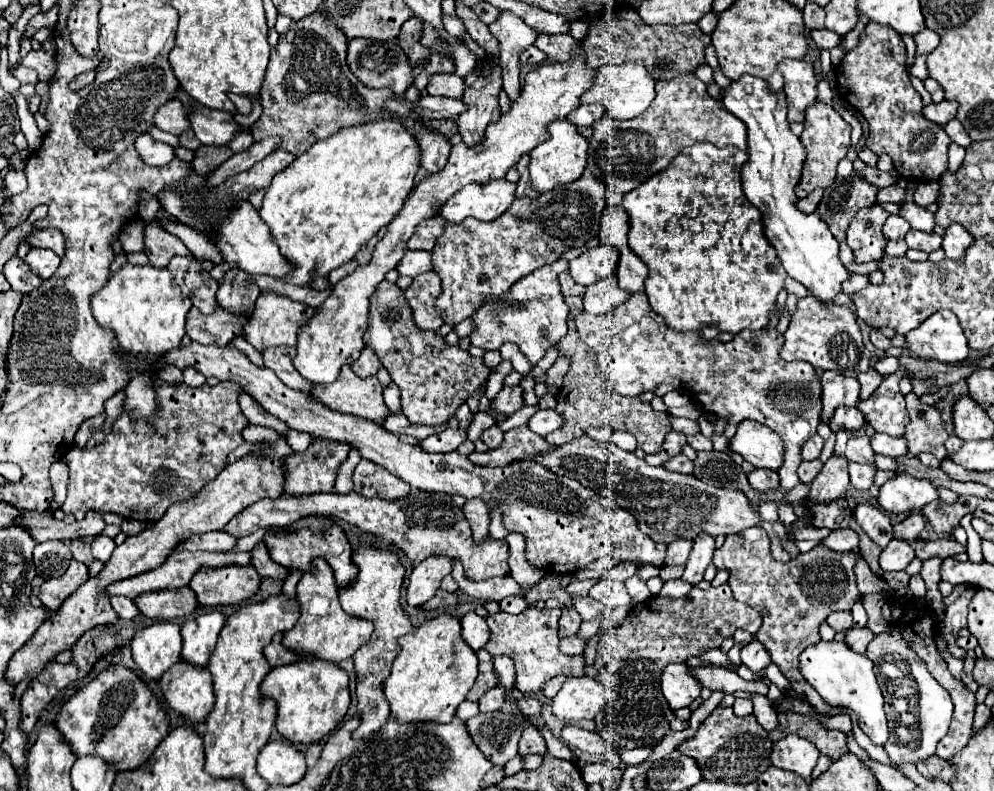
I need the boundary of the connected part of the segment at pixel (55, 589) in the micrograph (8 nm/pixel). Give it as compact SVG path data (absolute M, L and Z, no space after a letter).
M72 560L70 568L60 576L60 578L52 578L46 580L40 586L40 594L38 598L42 600L42 604L50 610L58 610L62 606L62 602L82 584L88 580L88 566L82 562Z

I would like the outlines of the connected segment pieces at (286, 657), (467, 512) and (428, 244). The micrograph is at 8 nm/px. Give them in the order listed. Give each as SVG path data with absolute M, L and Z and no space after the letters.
M276 634L276 636L270 640L270 644L264 648L264 656L266 656L266 660L268 660L268 664L270 664L272 668L284 666L284 664L292 664L292 662L298 660L298 654L282 648L282 634Z
M474 498L474 500L468 500L466 506L464 506L464 516L472 528L472 536L474 536L474 542L482 544L482 540L488 538L488 524L490 524L490 510L488 506Z
M436 214L434 218L420 222L418 228L414 230L414 236L408 240L410 250L432 250L436 244L436 238L444 232L444 218Z

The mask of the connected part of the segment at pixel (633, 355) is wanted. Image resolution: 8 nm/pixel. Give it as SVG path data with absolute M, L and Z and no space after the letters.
M634 294L628 298L626 304L618 306L606 316L592 316L592 314L578 314L576 328L580 338L596 352L598 364L604 370L604 374L614 382L614 390L622 396L640 396L648 390L656 390L656 386L672 384L674 388L682 388L686 392L694 392L704 396L704 410L722 418L728 416L730 422L724 430L726 438L732 438L738 422L742 420L756 420L760 424L766 424L770 430L774 430L782 442L784 442L784 460L778 470L780 486L784 490L792 490L800 484L800 478L796 474L800 458L800 446L816 432L820 424L820 380L812 364L806 362L786 362L780 358L780 348L784 346L784 336L776 330L742 330L736 334L730 342L704 342L700 340L700 332L674 332L664 326L664 320L652 312L648 306L646 294Z

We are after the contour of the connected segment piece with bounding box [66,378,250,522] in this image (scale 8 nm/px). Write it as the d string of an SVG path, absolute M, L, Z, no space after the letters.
M160 378L154 382L154 386L162 406L162 412L156 422L156 432L154 428L148 428L140 422L132 422L128 414L120 414L112 434L106 436L102 444L96 444L92 450L72 448L68 452L70 482L66 500L96 500L100 512L122 514L130 520L158 522L158 518L162 518L162 514L172 504L170 500L194 498L206 486L206 482L214 480L224 470L230 450L238 448L244 442L242 430L250 426L248 418L242 414L238 404L238 398L244 392L242 386L234 382L220 382L218 386L204 384L192 388L188 384L168 384Z

